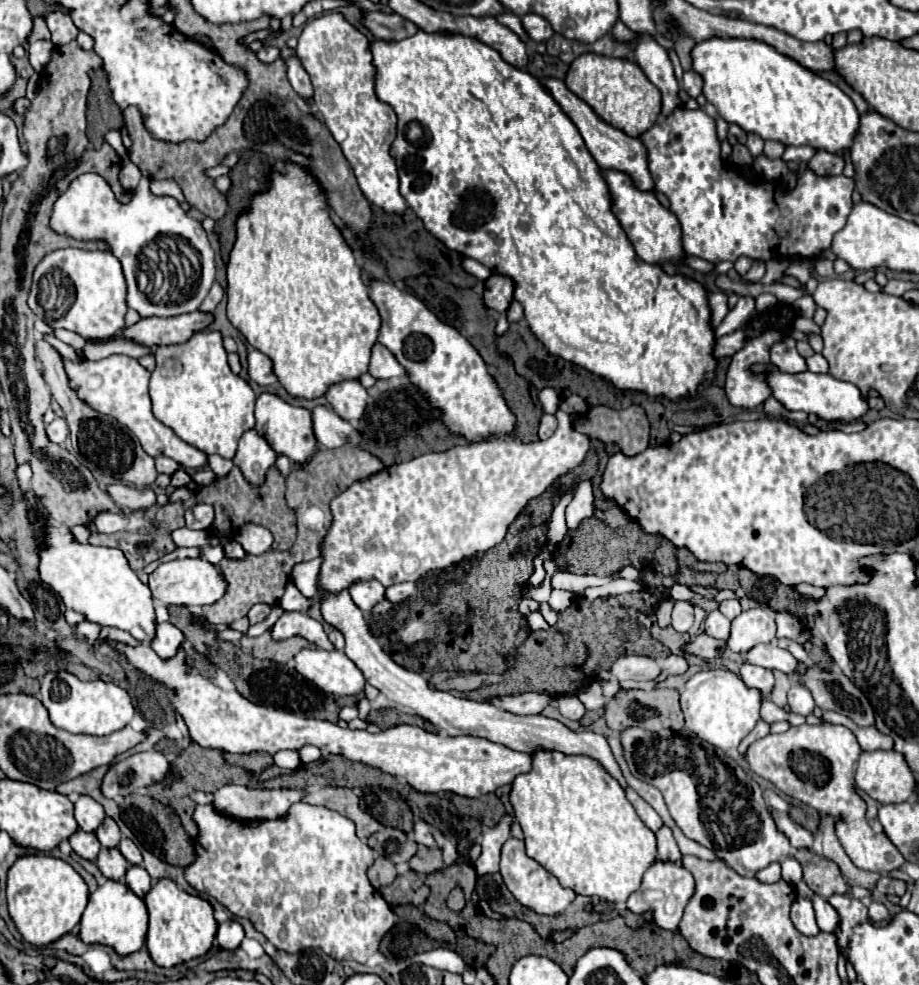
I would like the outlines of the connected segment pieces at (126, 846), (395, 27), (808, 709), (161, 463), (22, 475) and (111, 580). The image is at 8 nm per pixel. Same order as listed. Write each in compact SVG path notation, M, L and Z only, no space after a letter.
M121 839L119 851L121 851L121 855L123 855L131 865L141 865L141 863L143 863L143 857L141 857L137 845L135 845L133 841L129 841L129 839Z
M363 11L361 25L367 29L375 39L389 39L399 41L409 35L417 33L417 25L397 13L383 13L383 11Z
M795 683L789 689L789 709L793 713L799 713L799 715L807 717L807 715L813 713L813 707L815 707L815 703L813 703L813 697L811 697L809 689L805 689L805 687Z
M165 455L155 457L155 463L157 463L157 471L159 471L159 473L173 475L173 473L179 469L179 463L173 461L173 459L169 459L169 457L165 457Z
M23 463L17 467L17 477L21 483L21 495L29 495L31 493L31 467L29 467L29 463Z
M45 527L45 549L41 549L41 579L53 587L63 599L67 609L81 613L87 621L101 627L117 627L141 643L151 643L155 637L155 607L151 591L139 581L137 573L129 567L125 555L111 547L93 547L73 541L71 533L61 535L55 527Z

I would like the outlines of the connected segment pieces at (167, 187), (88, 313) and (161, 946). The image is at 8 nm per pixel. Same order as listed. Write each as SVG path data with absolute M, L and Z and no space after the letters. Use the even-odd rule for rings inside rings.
M165 179L165 181L151 181L149 189L151 189L153 195L169 195L169 197L177 199L183 209L189 209L189 205L185 203L185 197L181 195L181 189L179 189L177 183L173 183L171 179Z
M57 249L45 255L37 265L33 275L33 295L29 295L31 311L47 321L51 327L61 327L81 335L83 339L101 339L113 337L125 325L125 303L127 285L121 271L121 263L109 251L85 251L85 249ZM53 279L61 281L55 285L59 289L59 311L47 311L51 303L41 301L45 287L51 287Z
M161 879L145 895L145 905L149 911L147 951L159 967L175 967L183 961L203 957L211 949L217 921L213 919L213 907L209 901L185 893L171 879Z

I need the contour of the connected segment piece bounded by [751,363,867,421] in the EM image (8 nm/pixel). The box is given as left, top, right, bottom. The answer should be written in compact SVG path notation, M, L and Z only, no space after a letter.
M751 365L753 375L765 375L765 383L769 385L773 397L789 411L805 411L815 413L825 421L857 421L867 413L867 401L861 399L861 393L851 383L833 379L831 375L819 375L811 371L803 373L783 373L775 365Z

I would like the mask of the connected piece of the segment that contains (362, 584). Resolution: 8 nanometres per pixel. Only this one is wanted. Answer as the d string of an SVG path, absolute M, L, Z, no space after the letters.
M375 579L371 581L359 581L353 583L349 587L349 595L353 599L353 603L361 609L361 611L369 611L375 603L383 601L385 597L385 587L381 587L381 583L377 583Z

